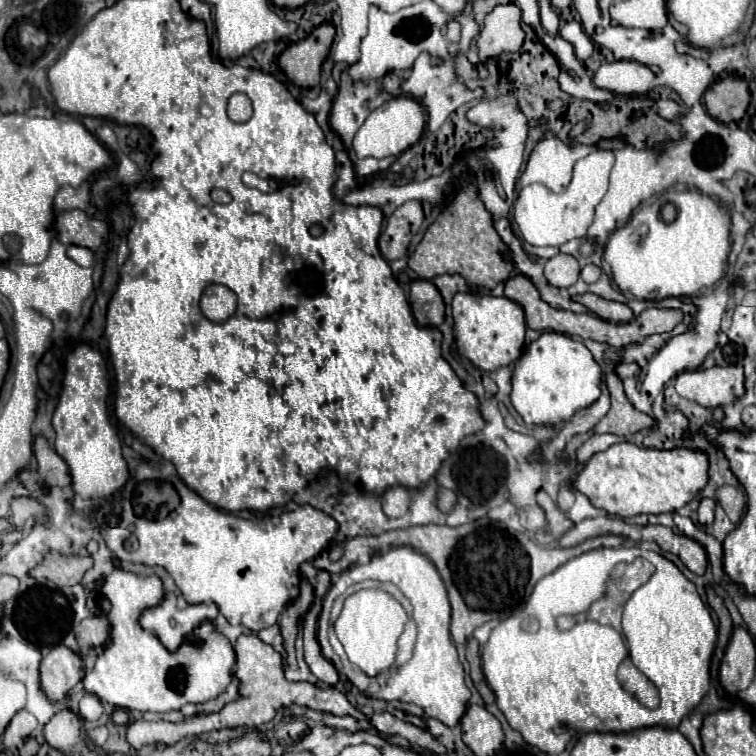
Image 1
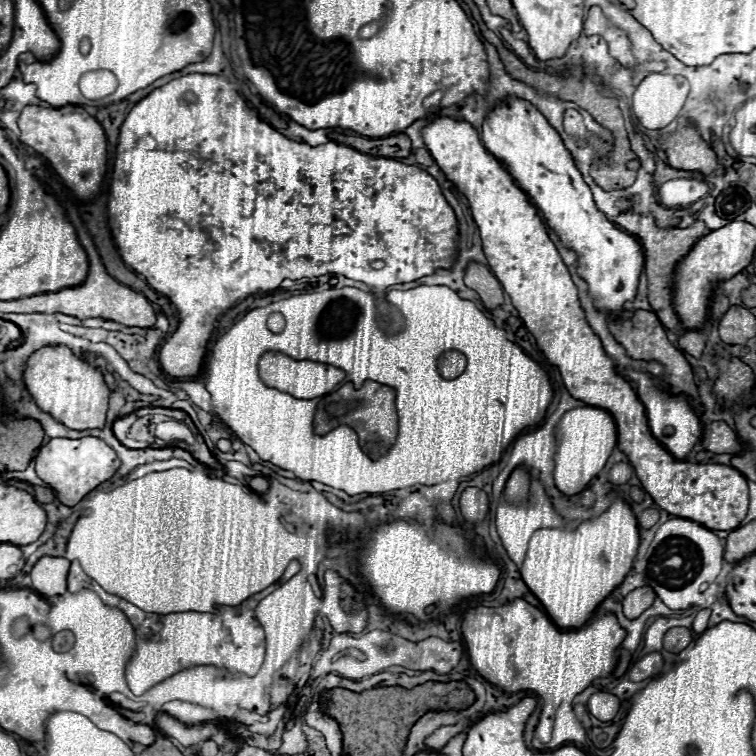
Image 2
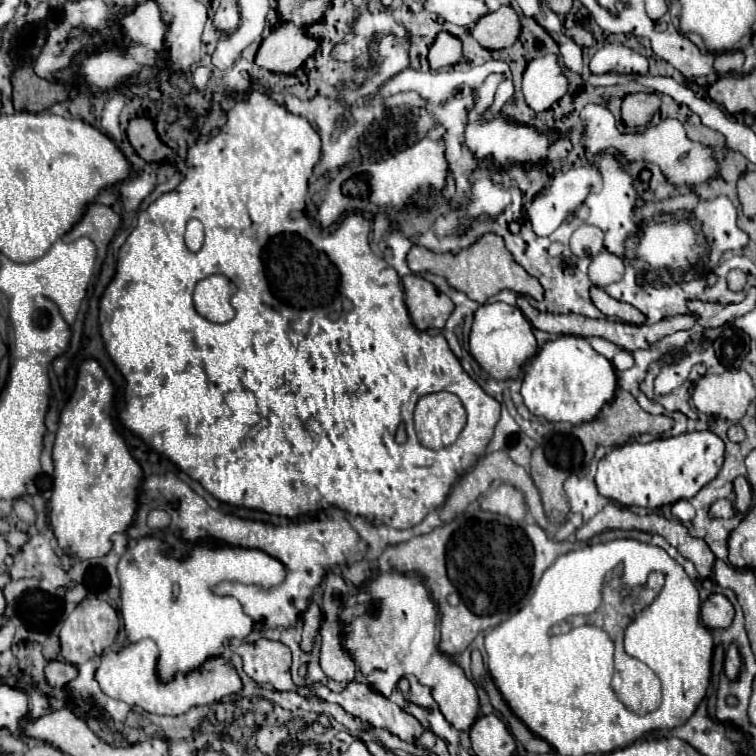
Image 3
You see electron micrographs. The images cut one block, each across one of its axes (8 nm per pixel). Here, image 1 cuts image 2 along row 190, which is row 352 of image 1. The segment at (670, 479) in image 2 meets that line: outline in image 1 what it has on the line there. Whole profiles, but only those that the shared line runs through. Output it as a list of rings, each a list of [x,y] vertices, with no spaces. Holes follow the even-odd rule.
[[[456,294],[452,304],[454,316],[454,336],[458,342],[458,350],[466,356],[474,366],[482,370],[496,370],[500,366],[512,366],[524,350],[526,338],[526,322],[522,308],[508,300],[496,296],[480,296],[480,294]]]

